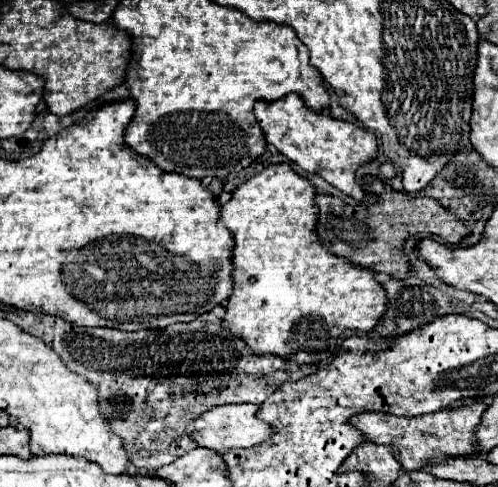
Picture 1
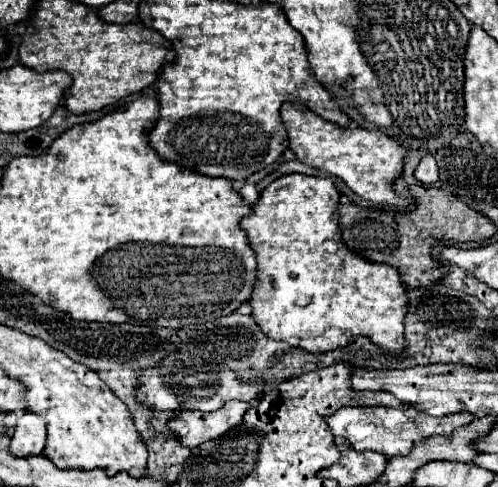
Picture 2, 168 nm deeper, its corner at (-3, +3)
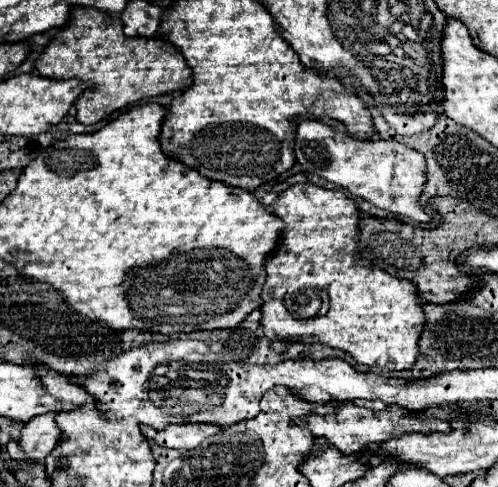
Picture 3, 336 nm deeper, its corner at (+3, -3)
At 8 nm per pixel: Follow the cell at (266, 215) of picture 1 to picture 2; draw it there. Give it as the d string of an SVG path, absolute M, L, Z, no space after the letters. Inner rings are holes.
M304 174L282 176L262 192L260 200L252 206L252 214L242 220L242 228L246 230L258 260L258 280L250 298L252 316L268 338L288 342L290 346L304 348L308 352L328 352L340 346L348 346L356 336L366 336L382 350L398 354L406 348L406 286L400 280L398 270L392 266L372 264L348 250L348 246L342 242L342 232L338 226L338 202L340 192L332 178Z

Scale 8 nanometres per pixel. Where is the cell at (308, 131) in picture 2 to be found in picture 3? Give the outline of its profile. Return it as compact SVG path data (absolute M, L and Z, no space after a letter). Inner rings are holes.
M294 120L296 126L296 160L302 166L302 170L306 172L314 172L320 178L326 178L334 184L338 184L340 188L350 190L354 196L364 198L368 202L372 202L376 208L384 208L392 214L402 214L406 218L410 218L412 222L430 222L430 216L424 214L424 210L418 204L418 196L422 192L422 184L426 182L426 174L424 174L424 156L412 148L408 148L406 144L400 144L396 140L354 140L348 136L346 128L340 122L326 124L322 120Z

